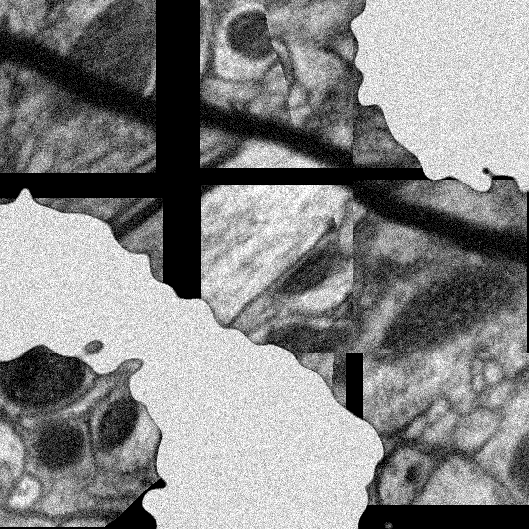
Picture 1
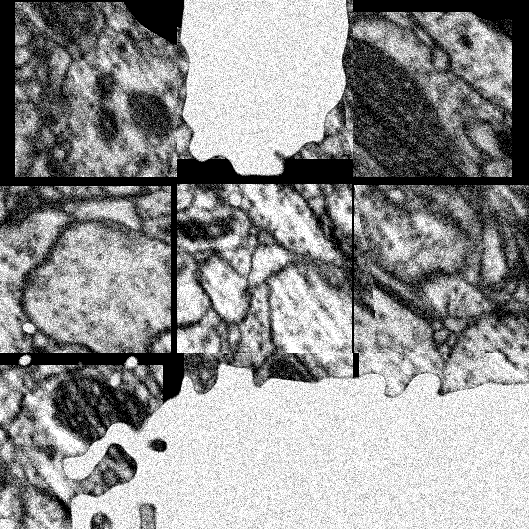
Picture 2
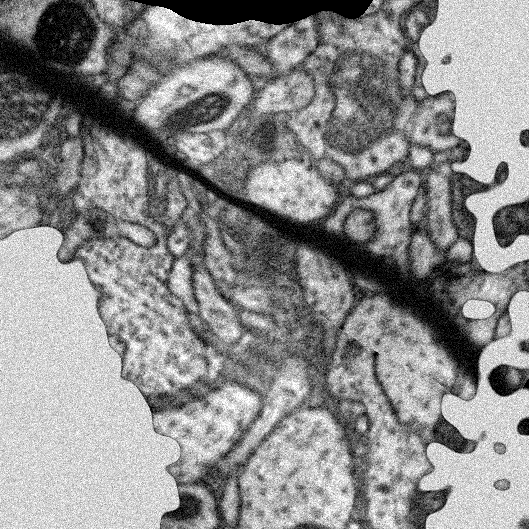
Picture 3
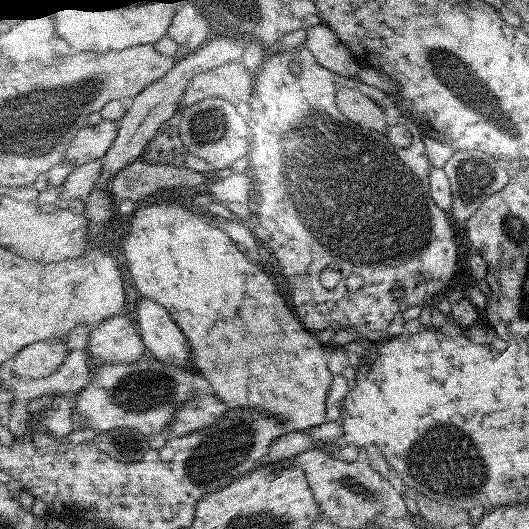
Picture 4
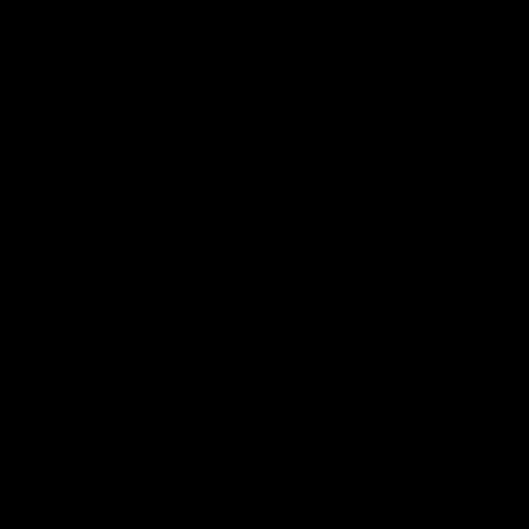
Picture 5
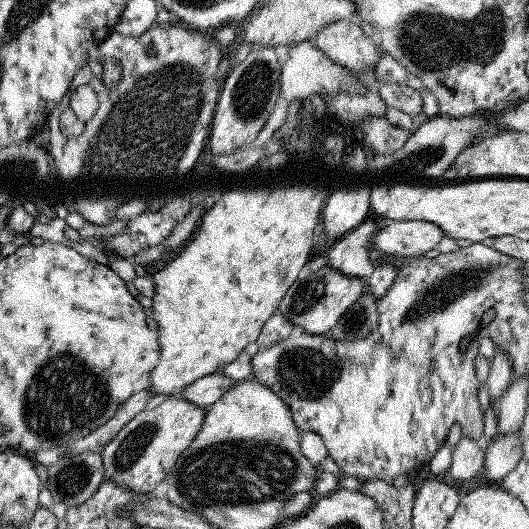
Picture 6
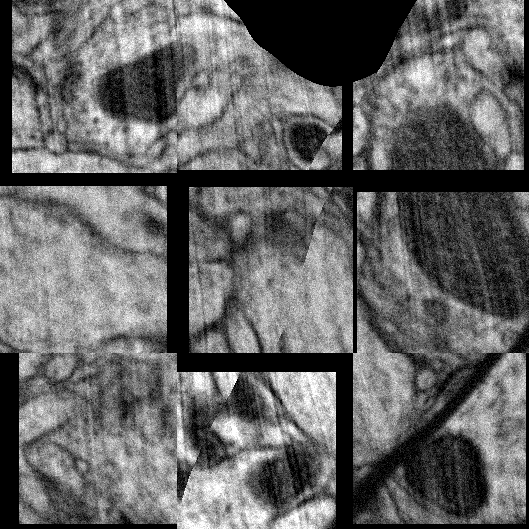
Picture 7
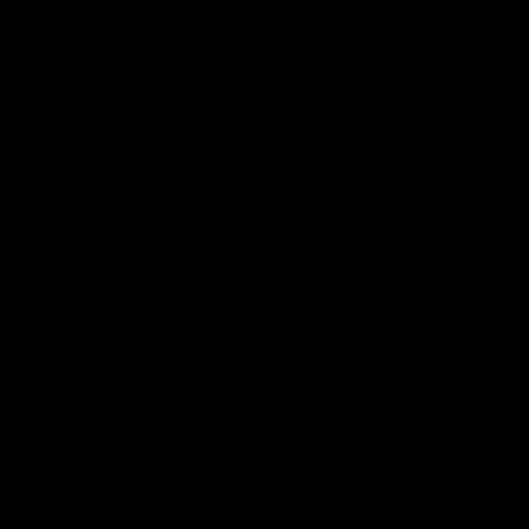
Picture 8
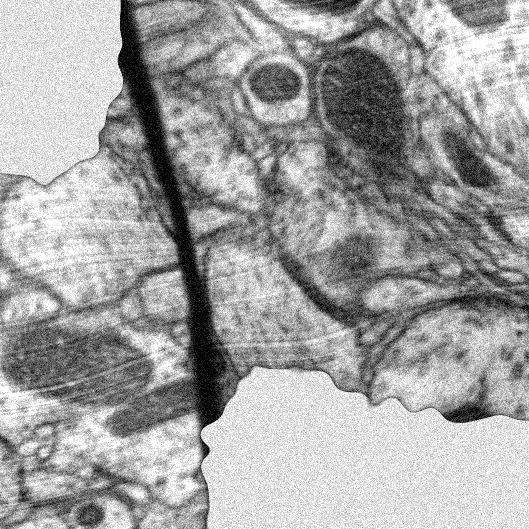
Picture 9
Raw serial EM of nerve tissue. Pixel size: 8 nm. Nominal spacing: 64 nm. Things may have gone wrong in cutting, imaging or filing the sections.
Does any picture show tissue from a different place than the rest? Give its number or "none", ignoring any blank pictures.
3

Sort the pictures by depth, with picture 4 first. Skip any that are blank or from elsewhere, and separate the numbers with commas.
4, 7, 6, 1, 2, 9

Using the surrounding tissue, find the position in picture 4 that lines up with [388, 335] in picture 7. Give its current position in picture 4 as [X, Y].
[289, 302]

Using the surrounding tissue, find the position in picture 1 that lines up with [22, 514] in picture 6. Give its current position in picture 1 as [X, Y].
[6, 480]

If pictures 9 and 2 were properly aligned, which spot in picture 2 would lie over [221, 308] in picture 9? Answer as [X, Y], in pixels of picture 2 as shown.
[291, 351]

